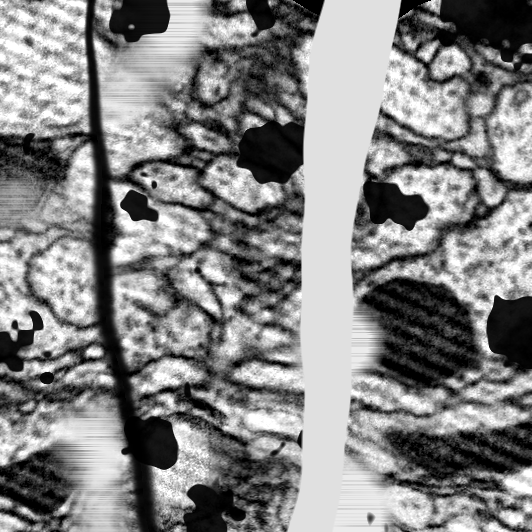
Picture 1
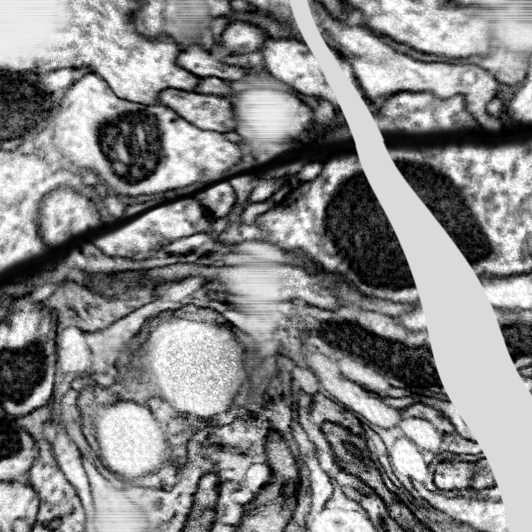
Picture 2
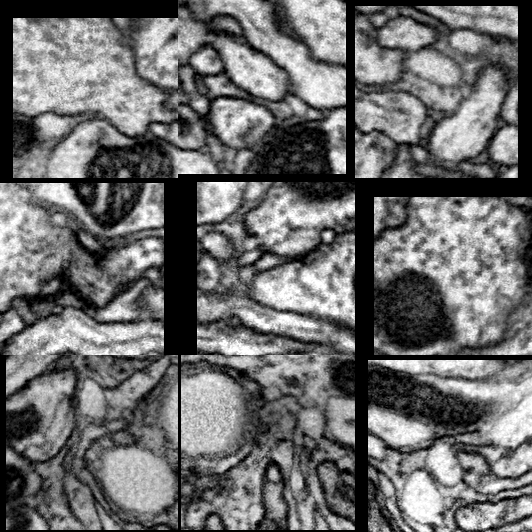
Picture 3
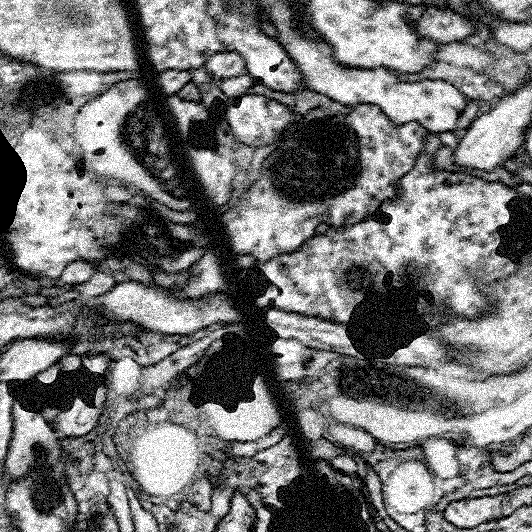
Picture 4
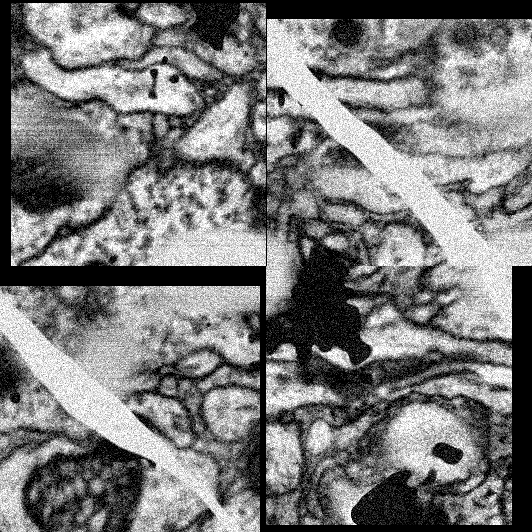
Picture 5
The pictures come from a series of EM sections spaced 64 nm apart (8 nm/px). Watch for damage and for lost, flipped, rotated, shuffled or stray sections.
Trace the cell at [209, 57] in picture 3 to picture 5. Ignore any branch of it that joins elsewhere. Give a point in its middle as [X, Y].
[198, 364]

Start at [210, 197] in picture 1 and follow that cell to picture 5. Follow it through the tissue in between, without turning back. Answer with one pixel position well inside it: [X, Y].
[169, 416]

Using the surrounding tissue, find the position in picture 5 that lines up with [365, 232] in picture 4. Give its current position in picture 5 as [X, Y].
[105, 230]

